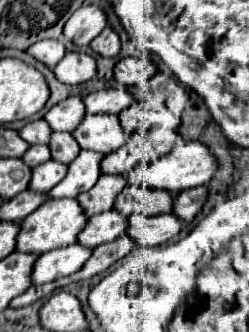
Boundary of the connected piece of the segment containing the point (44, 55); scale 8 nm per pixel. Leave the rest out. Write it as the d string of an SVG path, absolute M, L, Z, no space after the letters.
M42 39L42 41L34 43L28 49L28 53L34 55L36 59L40 59L42 63L46 63L48 67L56 67L56 63L66 55L66 47L58 39Z

